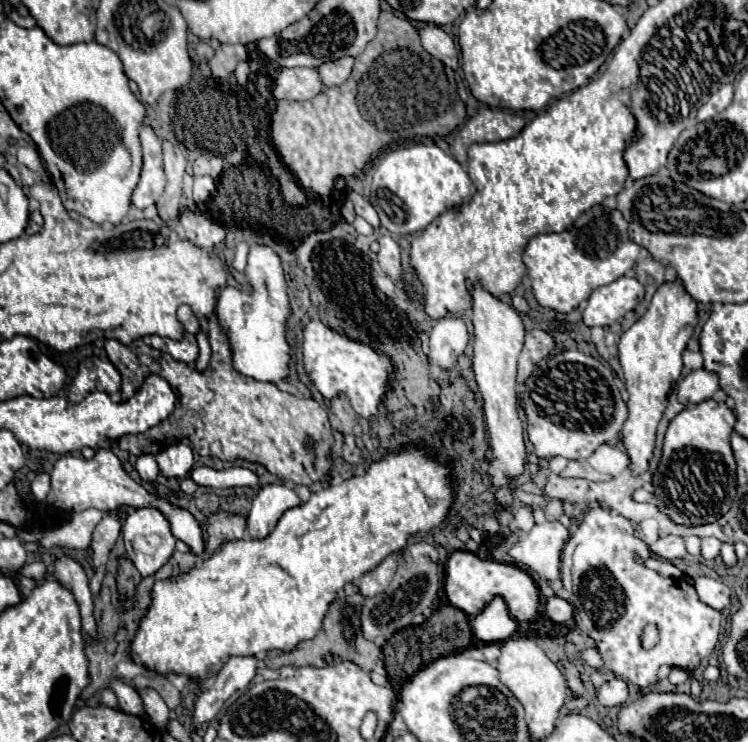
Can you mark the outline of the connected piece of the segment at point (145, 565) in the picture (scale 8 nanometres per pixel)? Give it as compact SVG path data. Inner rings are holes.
M156 509L132 511L122 525L122 535L128 557L144 577L154 575L174 553L176 537Z

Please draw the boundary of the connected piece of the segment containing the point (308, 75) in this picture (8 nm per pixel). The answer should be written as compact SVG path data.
M284 67L274 81L276 99L308 101L322 91L322 81L312 67Z

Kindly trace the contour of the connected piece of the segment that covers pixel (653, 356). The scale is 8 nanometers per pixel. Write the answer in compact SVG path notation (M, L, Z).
M664 281L644 313L628 331L622 333L618 343L618 359L624 369L626 389L630 393L628 399L628 419L624 421L622 441L626 445L628 457L632 461L632 471L638 475L648 469L648 459L652 457L656 427L660 417L668 405L668 393L672 389L674 379L682 373L682 353L686 349L688 339L694 333L698 323L698 303L688 295L684 283Z

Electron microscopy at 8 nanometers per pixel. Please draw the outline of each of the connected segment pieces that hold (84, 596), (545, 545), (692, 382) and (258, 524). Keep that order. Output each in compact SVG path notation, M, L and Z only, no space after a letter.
M62 557L62 559L56 559L56 565L54 565L54 579L58 579L76 599L78 603L78 609L80 609L80 617L82 617L82 629L96 637L96 619L94 619L94 603L92 603L92 593L90 593L90 587L88 587L88 579L86 579L86 573L84 569L68 559L68 557Z
M560 521L534 525L534 529L522 537L508 553L510 557L538 573L546 581L560 577L560 555L568 541L568 529Z
M698 369L688 373L678 385L678 401L680 403L702 403L710 399L718 391L718 379L710 371Z
M284 483L264 485L250 503L248 533L252 539L264 539L276 527L284 511L300 505L300 497Z

